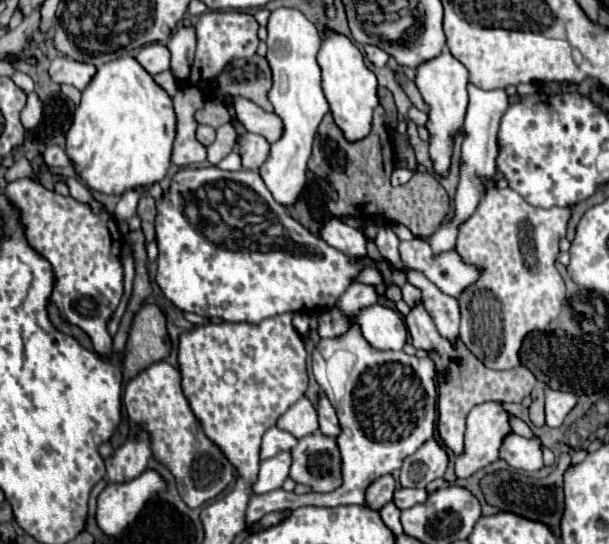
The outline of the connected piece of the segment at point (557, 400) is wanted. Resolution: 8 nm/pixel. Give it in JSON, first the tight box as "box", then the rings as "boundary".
{"box":[546,389,576,427],"boundary":[[[546,389],[546,425],[548,427],[560,427],[564,417],[570,413],[570,409],[574,405],[576,405],[574,393]]]}

